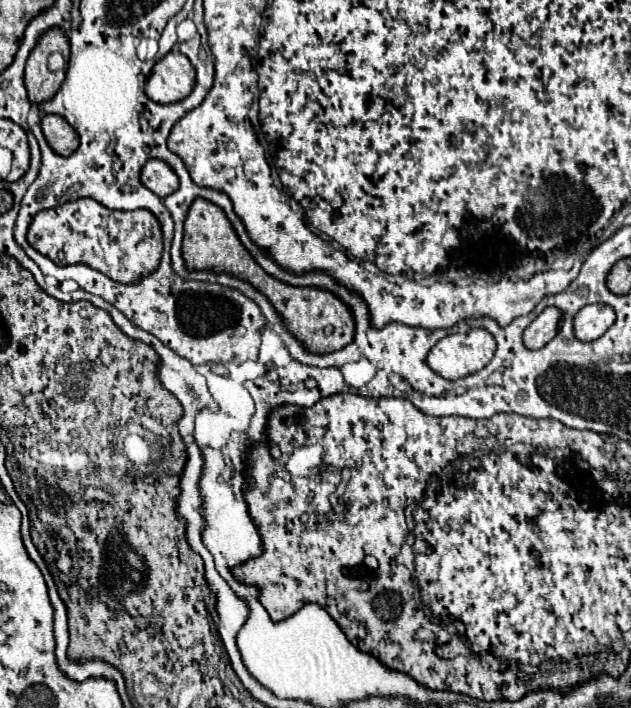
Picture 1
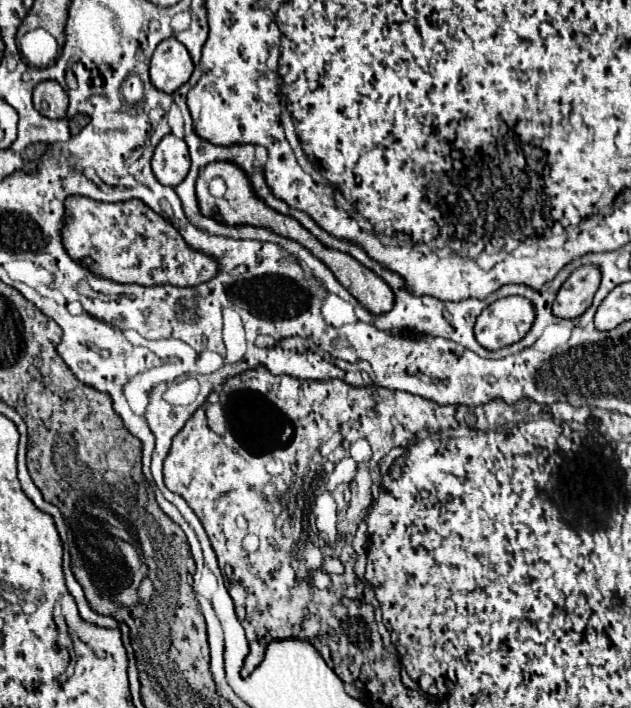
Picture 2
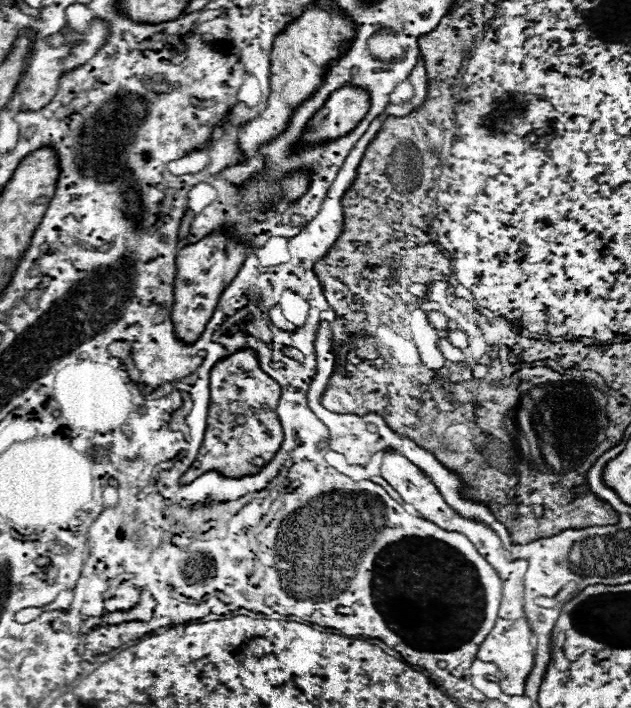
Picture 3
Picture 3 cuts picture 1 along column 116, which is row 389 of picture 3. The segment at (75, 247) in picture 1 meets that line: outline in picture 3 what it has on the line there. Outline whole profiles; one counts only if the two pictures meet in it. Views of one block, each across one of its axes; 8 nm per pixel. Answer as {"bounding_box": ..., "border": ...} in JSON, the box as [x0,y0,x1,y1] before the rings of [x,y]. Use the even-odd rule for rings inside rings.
{"bounding_box":[180,350,282,484],"border":[[[240,350],[224,360],[220,360],[210,372],[210,406],[208,406],[208,426],[204,442],[200,446],[196,462],[180,478],[182,484],[190,484],[200,474],[216,470],[228,478],[240,478],[256,472],[250,468],[250,458],[260,456],[266,462],[282,446],[282,424],[276,414],[282,388],[266,372],[262,372],[258,358],[252,350]]]}

